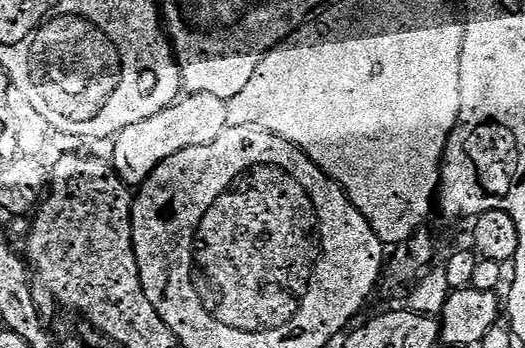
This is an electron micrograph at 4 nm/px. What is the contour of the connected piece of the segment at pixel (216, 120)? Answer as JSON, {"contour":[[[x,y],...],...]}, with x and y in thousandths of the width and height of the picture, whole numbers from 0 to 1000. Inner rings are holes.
{"contour":[[[360,267],[299,319],[299,330],[284,330],[284,342],[261,342],[261,353],[246,353],[246,365],[230,365],[230,376],[211,397],[208,471],[219,509],[232,532],[263,537],[288,497],[288,483],[322,445],[352,422],[406,411],[406,399],[413,399],[429,365],[430,305],[432,293],[413,284],[413,273]]]}

